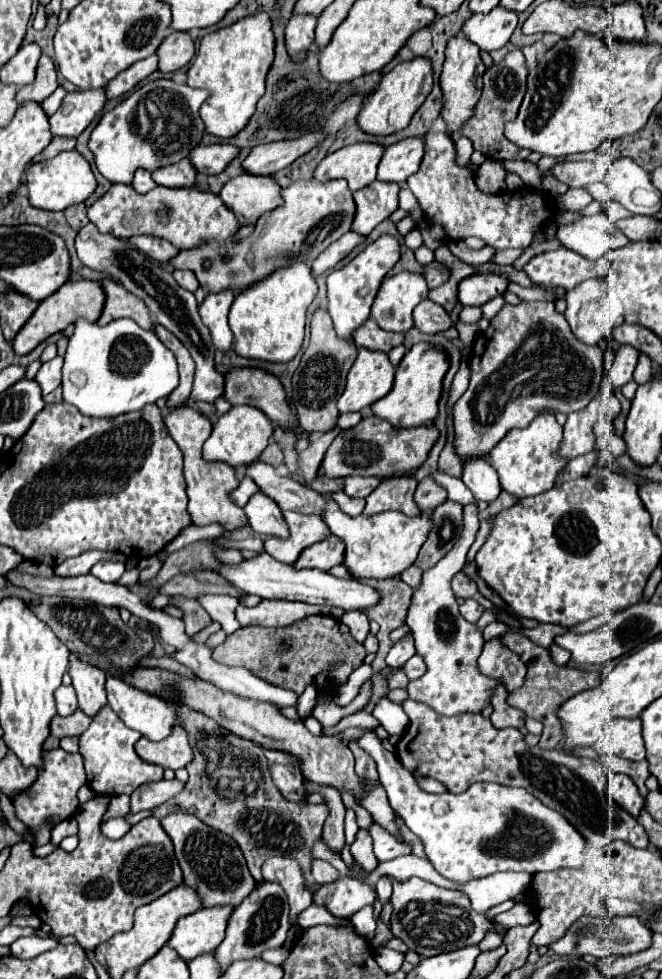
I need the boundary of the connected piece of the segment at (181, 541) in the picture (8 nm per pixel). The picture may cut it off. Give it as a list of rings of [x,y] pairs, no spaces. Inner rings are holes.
[[[209,524],[209,526],[187,526],[179,532],[177,538],[173,538],[167,546],[165,546],[165,552],[175,552],[195,540],[205,540],[205,538],[215,538],[215,536],[223,536],[227,530],[223,530],[223,526],[217,526],[217,524]]]

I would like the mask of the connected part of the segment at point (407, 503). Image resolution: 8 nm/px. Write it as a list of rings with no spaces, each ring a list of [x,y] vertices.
[[[405,474],[405,476],[391,476],[385,478],[367,498],[365,498],[365,510],[363,516],[373,516],[389,510],[403,512],[407,516],[415,516],[421,510],[413,502],[413,492],[417,488],[417,482]]]

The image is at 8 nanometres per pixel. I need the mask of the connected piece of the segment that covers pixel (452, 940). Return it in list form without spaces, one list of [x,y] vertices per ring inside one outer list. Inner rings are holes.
[[[387,876],[393,884],[393,914],[391,914],[391,932],[393,936],[401,938],[409,950],[429,958],[435,954],[451,952],[457,948],[465,948],[471,944],[479,944],[489,928],[495,928],[497,932],[503,932],[503,928],[497,928],[485,914],[475,912],[471,916],[471,900],[467,894],[457,890],[447,890],[441,886],[435,886],[421,878],[409,878],[399,882],[393,876]],[[419,902],[419,904],[417,904]],[[435,924],[435,926],[433,926]]]

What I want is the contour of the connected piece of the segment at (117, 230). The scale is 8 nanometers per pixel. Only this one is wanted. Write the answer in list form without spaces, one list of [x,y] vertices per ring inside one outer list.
[[[113,184],[87,212],[89,220],[99,228],[99,232],[115,234],[117,238],[131,238],[137,234],[149,234],[169,240],[179,250],[193,246],[203,246],[207,240],[231,242],[239,232],[239,222],[235,214],[223,204],[223,200],[213,192],[189,188],[165,188],[155,186],[147,194],[139,194],[129,184]]]

